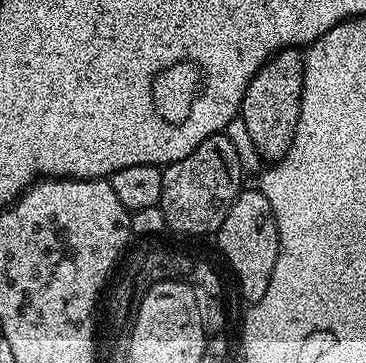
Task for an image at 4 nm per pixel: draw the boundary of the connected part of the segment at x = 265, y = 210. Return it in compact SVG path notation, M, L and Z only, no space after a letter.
M244 188L239 198L229 207L229 215L221 223L217 234L219 249L225 260L231 264L235 277L239 280L239 289L247 303L254 303L265 295L269 279L273 279L273 267L279 254L279 232L269 199L258 188Z

